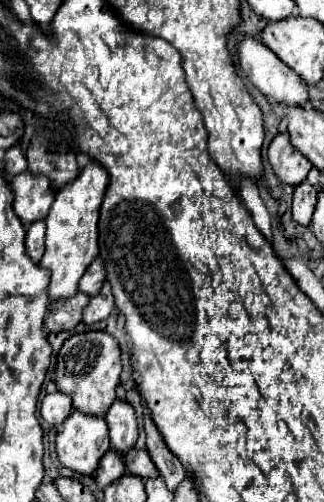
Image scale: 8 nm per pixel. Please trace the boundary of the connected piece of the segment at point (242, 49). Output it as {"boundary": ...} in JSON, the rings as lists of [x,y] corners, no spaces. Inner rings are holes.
{"boundary":[[[243,35],[237,41],[235,57],[239,61],[239,67],[249,77],[249,81],[271,101],[277,101],[281,105],[303,105],[303,101],[307,101],[307,85],[299,79],[299,75],[289,67],[285,67],[285,63],[271,49],[259,43],[253,35]]]}

